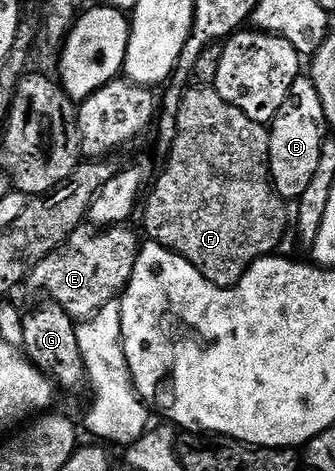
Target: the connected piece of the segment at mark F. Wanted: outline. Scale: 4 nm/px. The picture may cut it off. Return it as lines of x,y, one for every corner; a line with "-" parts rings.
194,87
186,88
185,98
181,101
181,110
179,111
179,119
177,120
177,134
175,135
175,143
172,149
168,150
165,161
165,170
161,174
156,174
155,180
151,185
151,192
148,194
147,200
143,205
143,213
145,209
145,233
150,242
155,245
167,247
172,253
183,255
183,259
187,259
187,263
191,263
200,271
205,278
211,283
215,283
220,289
227,289
238,285
241,276
248,271
249,266
253,262
258,261
260,257
268,257
276,254
277,249
281,245
281,240
285,237
285,232
291,229
291,209
285,198
275,191
273,182
269,179
269,130
266,126
261,125
255,119
247,119
247,115
243,115
243,111
239,111
239,107
231,107
231,103
227,103
227,99
223,99
223,95
219,95
216,88
213,87

